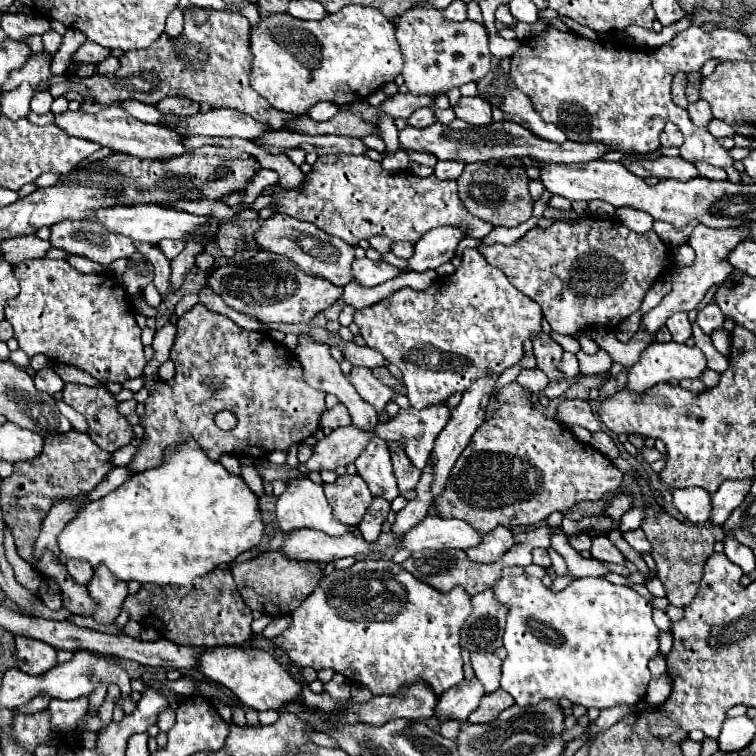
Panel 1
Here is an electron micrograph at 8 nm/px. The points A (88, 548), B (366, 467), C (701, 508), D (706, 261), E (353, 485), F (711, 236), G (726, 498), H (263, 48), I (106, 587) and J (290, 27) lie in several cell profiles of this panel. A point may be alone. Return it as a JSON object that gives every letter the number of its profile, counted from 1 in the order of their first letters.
{"A":1,"B":2,"C":3,"D":4,"E":5,"F":4,"G":6,"H":7,"I":8,"J":7}

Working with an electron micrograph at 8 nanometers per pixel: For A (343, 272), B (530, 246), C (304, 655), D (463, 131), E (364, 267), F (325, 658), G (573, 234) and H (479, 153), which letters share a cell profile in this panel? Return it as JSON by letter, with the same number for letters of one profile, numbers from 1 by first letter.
{"A":1,"B":2,"C":3,"D":4,"E":5,"F":3,"G":2,"H":4}

